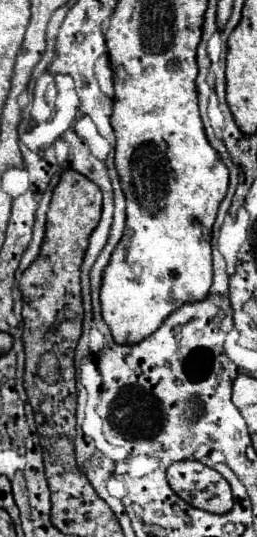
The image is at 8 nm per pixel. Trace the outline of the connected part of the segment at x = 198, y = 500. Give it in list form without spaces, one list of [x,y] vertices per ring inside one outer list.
[[[178,461],[168,467],[168,483],[188,505],[208,513],[228,513],[234,507],[228,481],[200,461]]]

